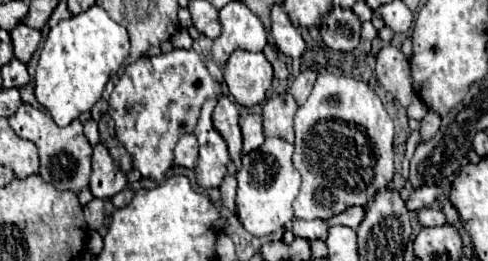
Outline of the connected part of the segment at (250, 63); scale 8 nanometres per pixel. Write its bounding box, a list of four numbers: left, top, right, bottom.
[223,51,273,107]

